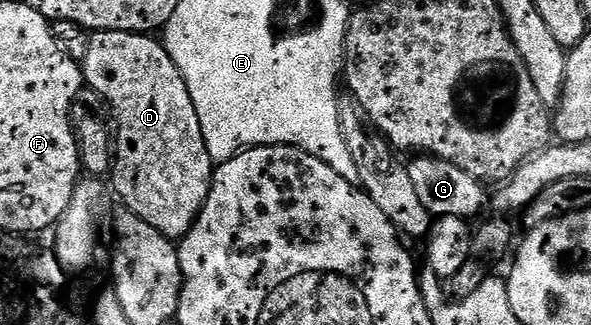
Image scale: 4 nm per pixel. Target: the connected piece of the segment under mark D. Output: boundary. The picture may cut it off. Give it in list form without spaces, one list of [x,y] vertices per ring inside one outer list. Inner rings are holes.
[[[99,30],[89,35],[90,43],[86,46],[86,55],[80,58],[82,67],[82,76],[87,87],[90,86],[98,94],[103,94],[110,101],[110,106],[114,109],[114,118],[118,121],[118,130],[116,126],[116,137],[112,142],[112,179],[114,178],[114,186],[112,182],[112,190],[122,197],[121,205],[125,209],[130,210],[136,216],[140,216],[140,220],[144,220],[148,224],[152,224],[152,228],[156,228],[156,232],[160,232],[165,238],[171,240],[181,240],[186,237],[194,226],[199,212],[204,208],[204,204],[210,195],[210,185],[214,179],[214,171],[216,164],[208,156],[208,148],[204,144],[204,132],[200,132],[200,116],[196,116],[196,104],[192,104],[192,96],[188,92],[188,84],[184,84],[184,76],[180,76],[180,68],[176,68],[176,64],[172,60],[172,56],[168,56],[165,45],[161,41],[158,42],[157,37],[150,34],[133,34],[132,32],[116,32],[115,30]]]

